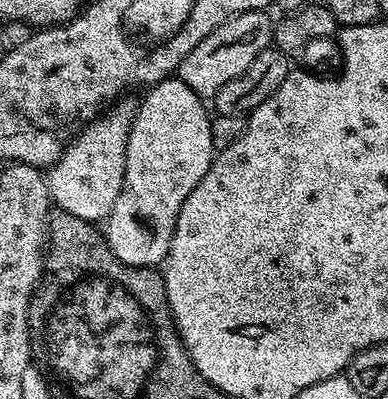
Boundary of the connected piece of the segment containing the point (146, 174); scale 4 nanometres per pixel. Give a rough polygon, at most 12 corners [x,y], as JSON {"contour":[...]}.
{"contour":[[177,78],[137,105],[104,221],[130,268],[165,261],[216,155]]}

